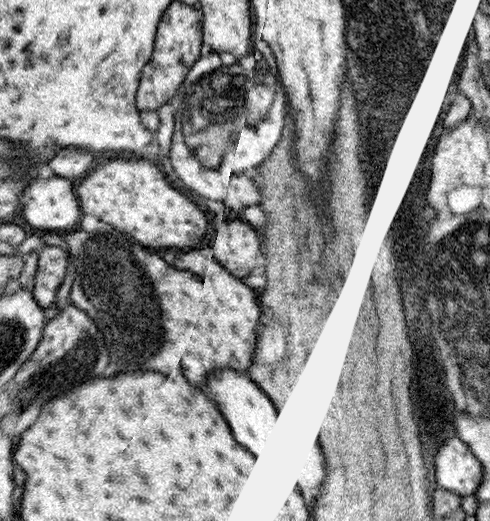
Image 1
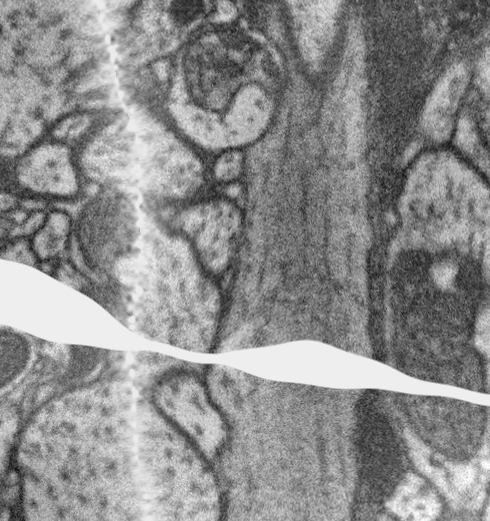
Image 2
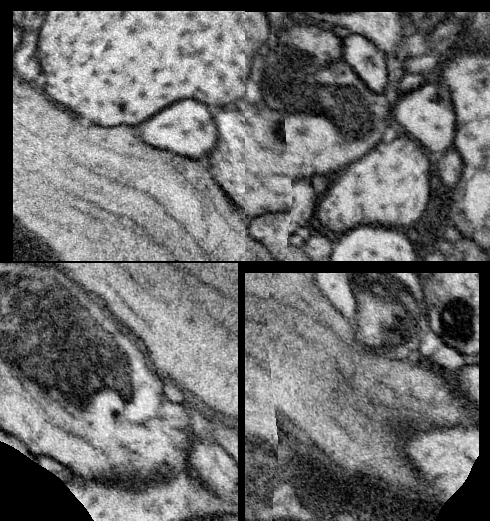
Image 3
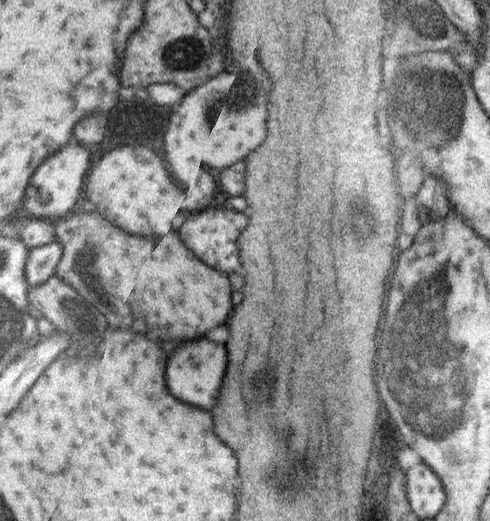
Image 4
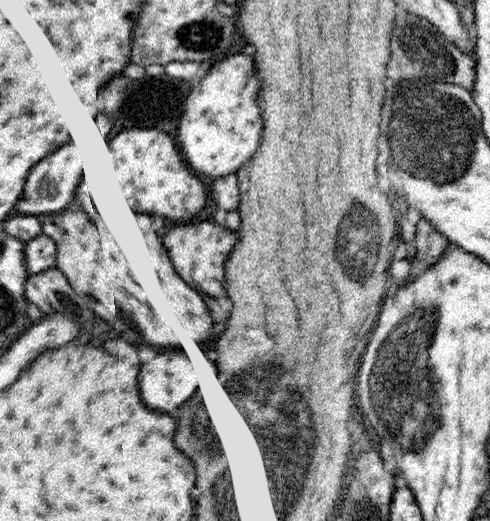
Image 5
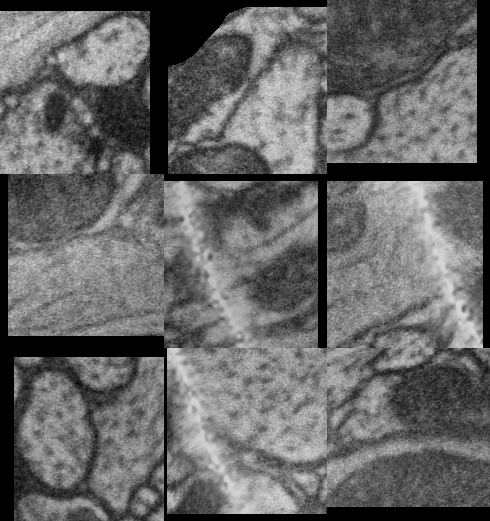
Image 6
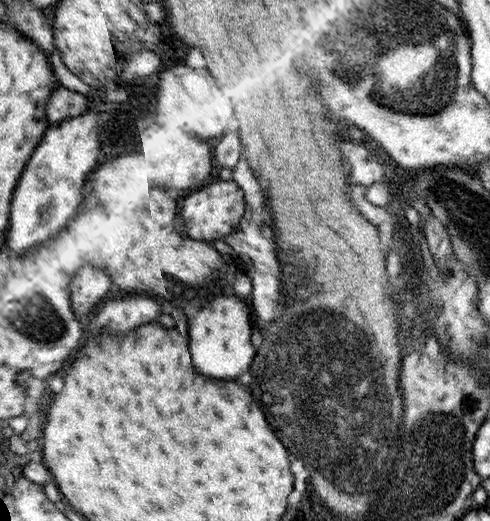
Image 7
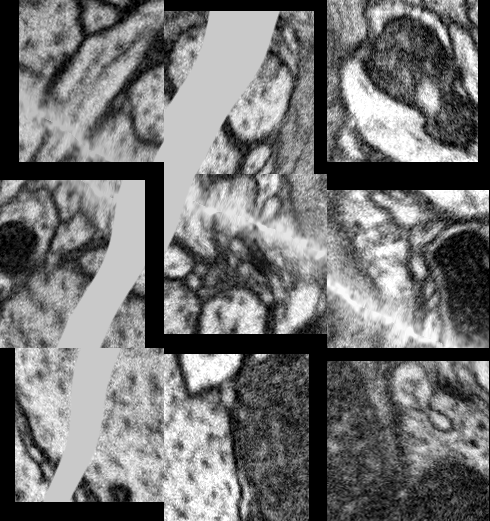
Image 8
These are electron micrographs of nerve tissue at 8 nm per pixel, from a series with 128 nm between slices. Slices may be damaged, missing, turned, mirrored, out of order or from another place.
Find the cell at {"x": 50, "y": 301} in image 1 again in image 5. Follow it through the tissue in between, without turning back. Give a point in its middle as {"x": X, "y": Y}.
{"x": 40, "y": 255}

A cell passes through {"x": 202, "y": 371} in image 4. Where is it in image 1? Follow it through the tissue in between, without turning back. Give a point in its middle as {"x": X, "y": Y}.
{"x": 253, "y": 419}

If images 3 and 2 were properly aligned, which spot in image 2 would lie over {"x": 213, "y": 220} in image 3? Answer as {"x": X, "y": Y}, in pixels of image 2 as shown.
{"x": 251, "y": 303}

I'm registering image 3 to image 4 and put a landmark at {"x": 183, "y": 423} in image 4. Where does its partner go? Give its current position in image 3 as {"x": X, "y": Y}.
{"x": 154, "y": 98}

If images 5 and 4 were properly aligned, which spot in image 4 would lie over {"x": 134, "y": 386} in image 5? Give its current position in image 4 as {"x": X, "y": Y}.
{"x": 163, "y": 371}

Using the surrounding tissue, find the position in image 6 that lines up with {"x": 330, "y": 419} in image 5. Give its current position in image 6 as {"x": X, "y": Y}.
{"x": 345, "y": 472}

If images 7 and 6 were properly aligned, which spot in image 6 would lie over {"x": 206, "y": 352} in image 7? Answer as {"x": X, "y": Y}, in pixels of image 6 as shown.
{"x": 348, "y": 134}

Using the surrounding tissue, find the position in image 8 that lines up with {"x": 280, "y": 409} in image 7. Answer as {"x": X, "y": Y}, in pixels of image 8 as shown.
{"x": 244, "y": 436}

